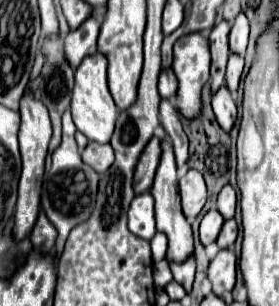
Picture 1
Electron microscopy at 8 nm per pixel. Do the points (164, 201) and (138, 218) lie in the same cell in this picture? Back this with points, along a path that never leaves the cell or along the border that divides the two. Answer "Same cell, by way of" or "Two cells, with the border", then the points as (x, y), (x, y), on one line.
Two cells, with the border (148, 192), (150, 192), (152, 198), (154, 199), (154, 214), (156, 219), (156, 228), (158, 230)

